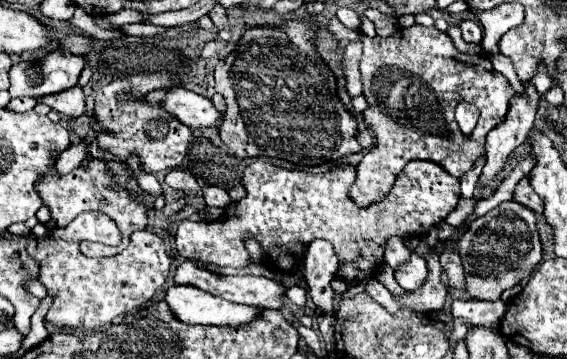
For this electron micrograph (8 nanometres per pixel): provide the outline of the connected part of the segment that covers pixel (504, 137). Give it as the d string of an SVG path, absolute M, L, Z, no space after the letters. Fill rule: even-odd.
M526 82L526 98L524 96L514 96L514 100L510 102L510 110L506 114L506 120L502 124L498 124L488 136L486 136L486 164L482 168L482 174L478 178L478 186L486 188L490 184L494 184L498 180L498 174L504 170L504 166L510 162L510 156L514 154L514 150L524 144L528 140L528 132L534 124L536 112L538 112L538 94L536 90Z

